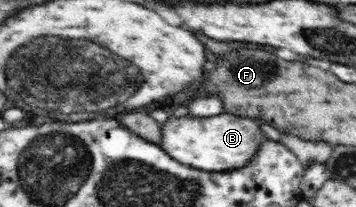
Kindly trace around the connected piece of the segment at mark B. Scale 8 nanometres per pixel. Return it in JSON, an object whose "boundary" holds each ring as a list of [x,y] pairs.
{"boundary":[[[219,114],[209,118],[171,118],[163,124],[161,148],[181,164],[205,172],[221,173],[247,166],[253,154],[261,148],[263,140],[265,134],[253,120],[237,118],[233,114]]]}

